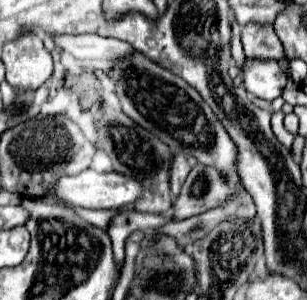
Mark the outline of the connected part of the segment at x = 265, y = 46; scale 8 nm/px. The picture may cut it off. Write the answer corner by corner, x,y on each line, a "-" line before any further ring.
243,26
241,44
249,60
285,60
283,46
273,26

